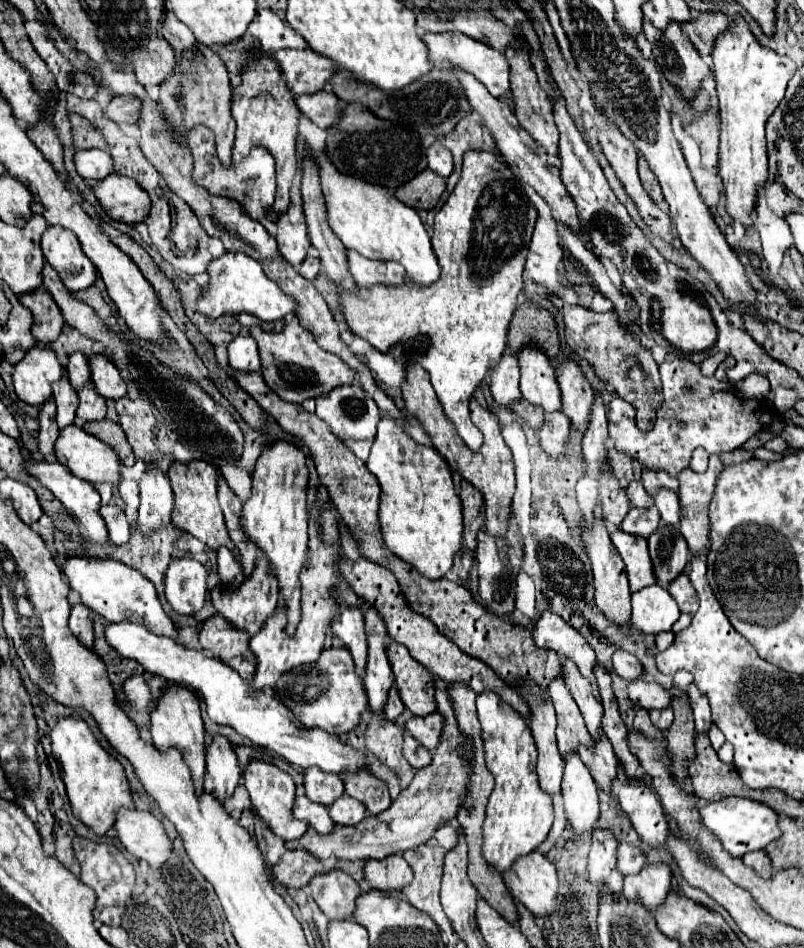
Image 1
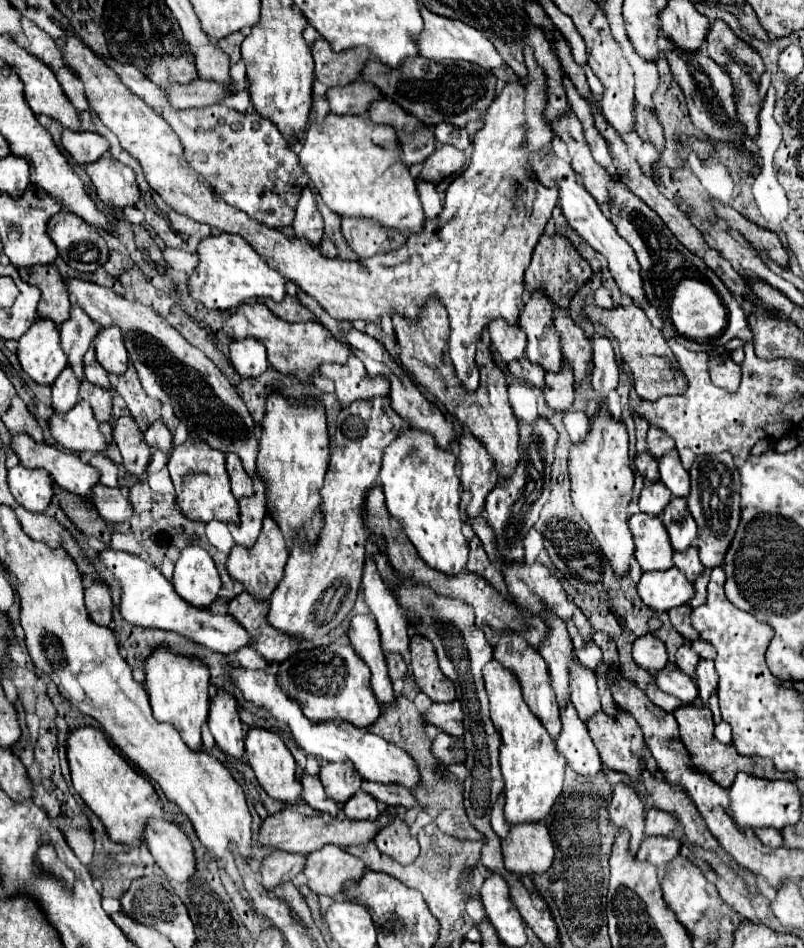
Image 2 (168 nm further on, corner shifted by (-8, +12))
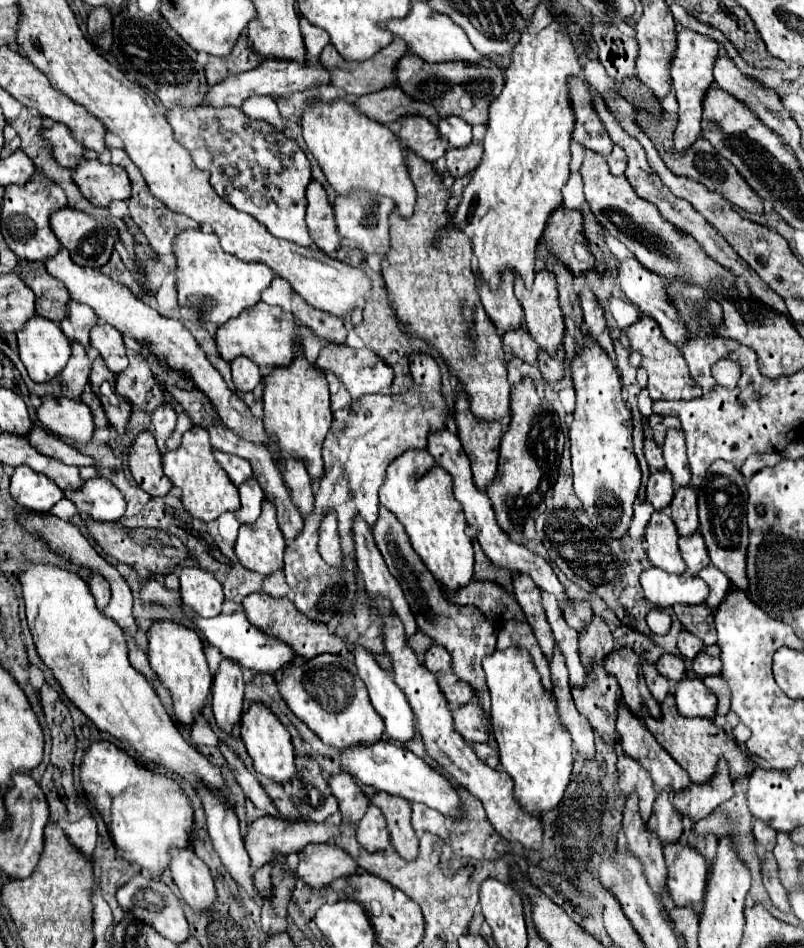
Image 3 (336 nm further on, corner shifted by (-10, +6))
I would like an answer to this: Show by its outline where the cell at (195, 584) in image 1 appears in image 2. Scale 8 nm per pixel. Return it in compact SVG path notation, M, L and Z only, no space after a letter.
M188 545L182 549L174 569L176 593L196 607L208 607L220 591L220 575L206 549Z

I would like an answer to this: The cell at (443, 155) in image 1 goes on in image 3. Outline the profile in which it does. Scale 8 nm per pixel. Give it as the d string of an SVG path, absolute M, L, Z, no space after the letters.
M460 117L440 119L438 131L448 139L450 147L466 147L472 141L472 127Z

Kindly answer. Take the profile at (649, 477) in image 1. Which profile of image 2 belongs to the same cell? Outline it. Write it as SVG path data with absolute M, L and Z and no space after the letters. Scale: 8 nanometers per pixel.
M650 427L650 431L648 431L648 451L656 459L660 459L666 451L672 451L674 449L674 441L670 441L670 439L672 437L668 437L666 433L662 433L660 429Z

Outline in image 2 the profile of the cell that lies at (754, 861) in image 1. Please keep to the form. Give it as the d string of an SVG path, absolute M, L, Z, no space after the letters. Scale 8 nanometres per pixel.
M758 829L754 833L768 847L772 847L772 849L782 847L782 835L780 835L780 831L776 831L776 829Z

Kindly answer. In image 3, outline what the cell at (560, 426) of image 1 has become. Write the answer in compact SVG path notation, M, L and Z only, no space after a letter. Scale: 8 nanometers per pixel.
M562 345L556 349L556 357L550 357L544 349L538 351L538 367L548 383L556 383L564 375L564 351Z

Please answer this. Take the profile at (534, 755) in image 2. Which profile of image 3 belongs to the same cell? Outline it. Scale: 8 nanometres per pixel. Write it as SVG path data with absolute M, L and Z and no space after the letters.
M522 647L494 651L482 659L492 697L492 731L498 741L500 765L514 779L514 793L522 809L540 813L560 803L572 773L574 745L556 715L554 693L542 687L532 657Z

